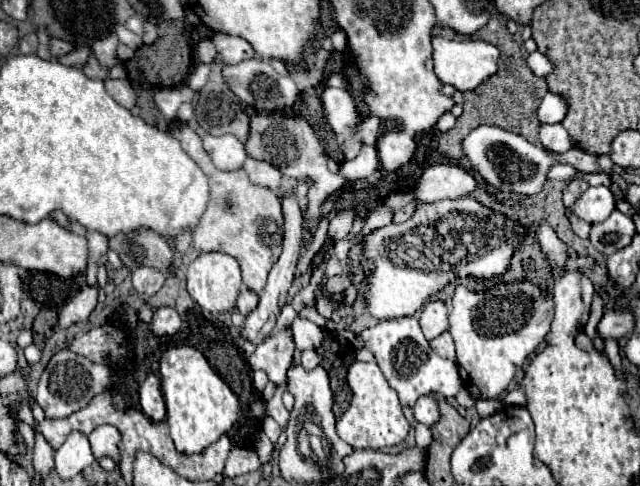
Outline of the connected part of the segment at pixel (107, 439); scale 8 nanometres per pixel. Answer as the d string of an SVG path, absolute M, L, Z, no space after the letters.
M101 425L101 427L97 427L89 435L89 441L91 441L93 455L97 459L99 457L111 457L115 463L121 461L121 449L119 449L121 433L117 431L117 427L113 427L113 425Z

